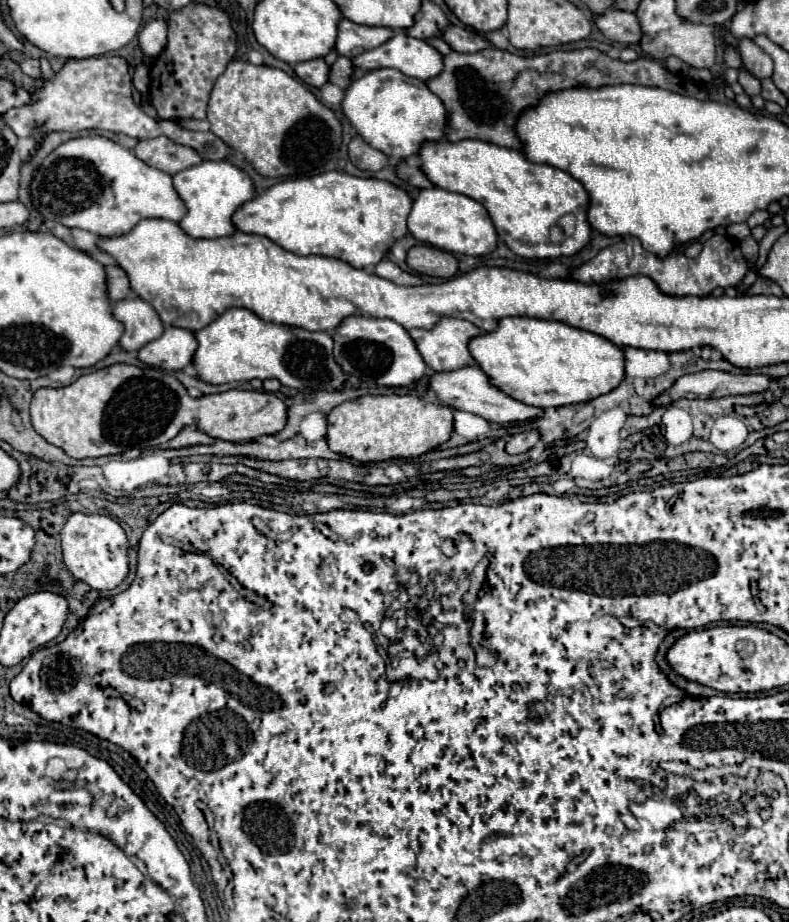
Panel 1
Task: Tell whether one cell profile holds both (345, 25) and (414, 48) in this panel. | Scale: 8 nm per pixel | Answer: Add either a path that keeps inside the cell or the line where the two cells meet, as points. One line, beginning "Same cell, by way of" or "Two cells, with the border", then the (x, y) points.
Two cells, with the border (351, 59), (387, 43), (393, 37), (394, 30)

